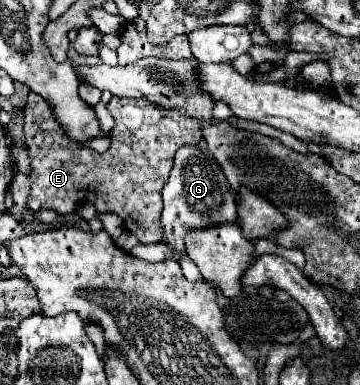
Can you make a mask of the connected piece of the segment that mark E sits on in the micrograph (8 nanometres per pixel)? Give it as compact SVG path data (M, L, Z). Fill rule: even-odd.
M28 95L28 103L24 107L24 135L26 135L26 145L28 145L28 157L32 161L32 171L30 171L30 197L28 197L28 207L32 211L38 209L52 209L58 215L68 215L74 213L80 201L98 201L98 211L110 211L120 215L126 221L126 229L134 233L140 243L160 243L162 241L162 225L160 225L160 215L162 215L162 187L168 179L168 173L172 169L174 153L184 147L184 145L198 145L202 139L202 129L200 121L184 115L180 111L166 111L146 99L120 99L112 97L108 103L110 115L116 119L114 125L114 135L112 135L112 145L104 155L98 155L92 151L88 145L80 145L70 141L56 119L52 117L50 105L36 95Z

